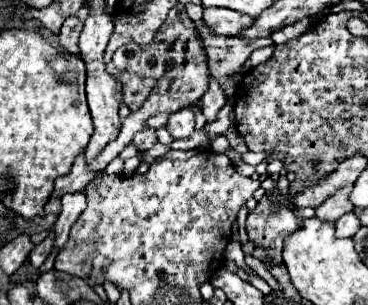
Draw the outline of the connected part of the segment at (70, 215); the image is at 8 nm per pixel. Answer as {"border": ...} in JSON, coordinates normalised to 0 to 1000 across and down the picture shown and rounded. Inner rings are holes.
{"border":[[[198,633],[198,639],[177,639],[166,652],[171,666],[171,685],[155,711],[155,731],[144,744],[144,764],[149,764],[149,816],[166,816],[177,797],[182,797],[182,777],[188,777],[188,751],[193,738],[209,725],[209,711],[226,698],[236,659],[231,659],[231,639],[220,633]]]}

